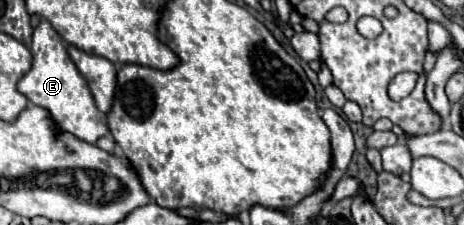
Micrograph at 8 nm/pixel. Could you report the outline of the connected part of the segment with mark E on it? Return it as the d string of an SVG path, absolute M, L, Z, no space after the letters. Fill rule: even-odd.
M41 20L33 32L33 66L31 70L17 82L17 90L27 96L29 102L47 108L59 130L75 134L79 140L95 144L101 136L107 136L105 116L97 110L91 90L85 78L77 72L77 66L67 54L67 48L61 44L63 38L53 30L47 20Z

